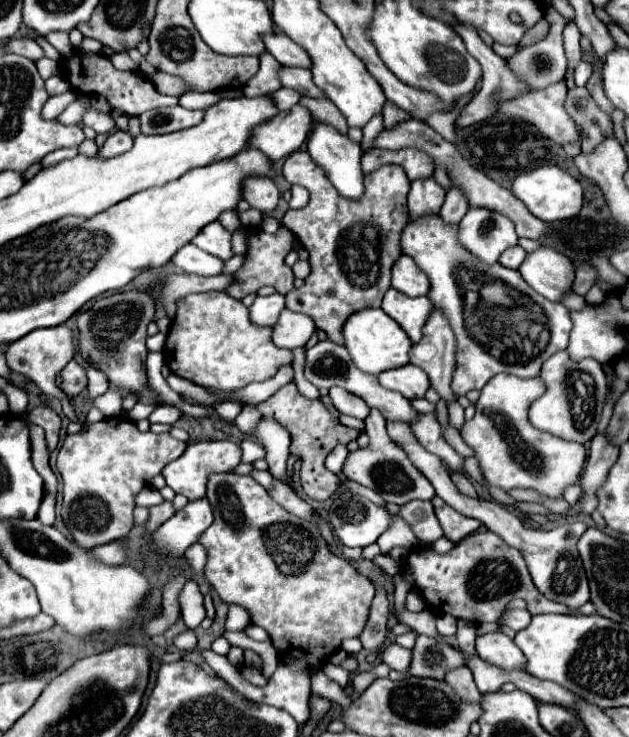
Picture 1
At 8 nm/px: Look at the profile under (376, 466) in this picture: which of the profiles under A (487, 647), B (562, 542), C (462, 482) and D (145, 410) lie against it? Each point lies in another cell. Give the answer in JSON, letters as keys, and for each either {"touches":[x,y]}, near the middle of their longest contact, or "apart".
{"A":"apart","B":{"touches":[410,459]},"C":"apart","D":"apart"}

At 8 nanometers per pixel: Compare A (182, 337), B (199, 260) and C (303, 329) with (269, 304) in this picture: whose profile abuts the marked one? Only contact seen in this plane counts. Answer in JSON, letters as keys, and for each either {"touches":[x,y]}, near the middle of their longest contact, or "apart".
{"A":{"touches":[255,322]},"B":"apart","C":{"touches":[278,317]}}

